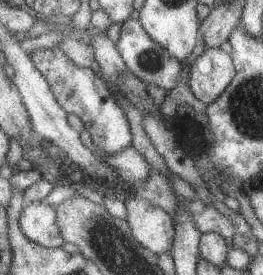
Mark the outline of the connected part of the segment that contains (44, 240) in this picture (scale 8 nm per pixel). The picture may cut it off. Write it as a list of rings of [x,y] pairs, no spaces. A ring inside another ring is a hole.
[[[44,202],[27,203],[20,223],[27,238],[48,249],[59,248],[66,242],[58,225],[56,207]]]

